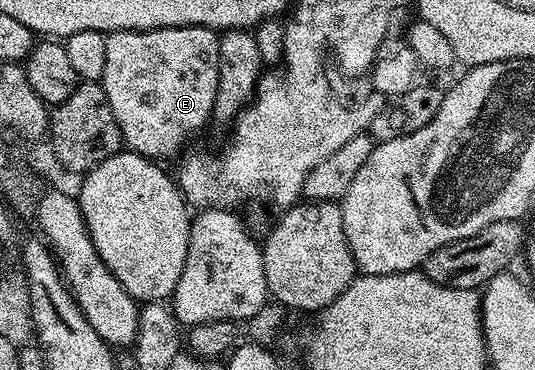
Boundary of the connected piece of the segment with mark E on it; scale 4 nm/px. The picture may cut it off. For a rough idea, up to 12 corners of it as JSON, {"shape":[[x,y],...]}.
{"shape":[[113,31],[102,85],[124,144],[178,156],[212,122],[219,35]]}

